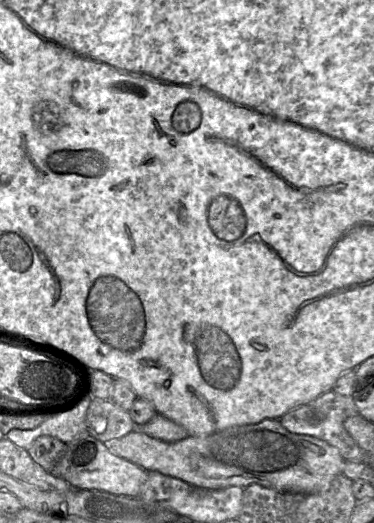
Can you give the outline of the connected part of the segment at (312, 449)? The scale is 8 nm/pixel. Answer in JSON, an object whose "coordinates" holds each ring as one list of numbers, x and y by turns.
{"coordinates":[[264,419,263,421,257,424,249,424,242,426,233,426,228,429,225,429,220,432,216,432,212,435,205,437,197,437,197,436,188,436,183,440,179,440,176,442,165,442,159,440,157,438,153,438,148,436,142,432,131,431,127,435,110,440,109,442,104,442,108,448,117,456,124,458,141,468,145,471,157,471,161,474,171,476,174,478,181,479,191,485,206,488,210,490,220,490,223,488,231,487,231,486,239,486,244,489,252,484,259,484,263,487,276,490,278,492,287,492,287,493,302,493,302,494,317,494,326,491,334,478,343,473,343,468,345,464,345,459,339,452,339,450,327,443,324,440,318,439,316,437,310,435,301,435,289,432,286,428,284,428,279,419]]}

